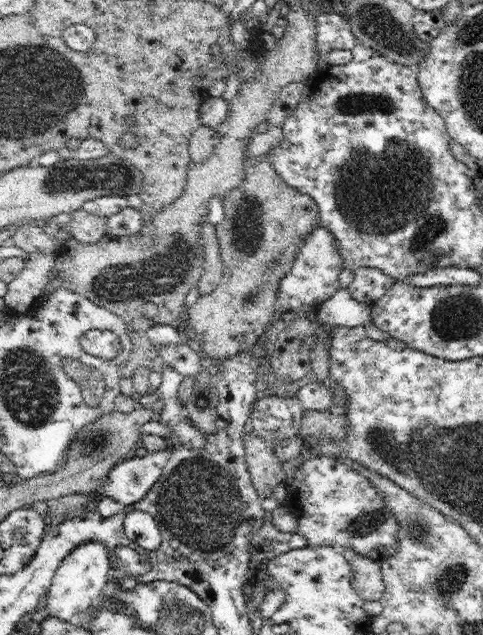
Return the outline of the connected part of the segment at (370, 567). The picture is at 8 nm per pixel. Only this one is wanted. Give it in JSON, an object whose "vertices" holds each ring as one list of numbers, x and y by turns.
{"vertices":[[340,549,351,567,352,587,364,601,378,601,384,591,381,564,370,557,356,553,354,549]]}

